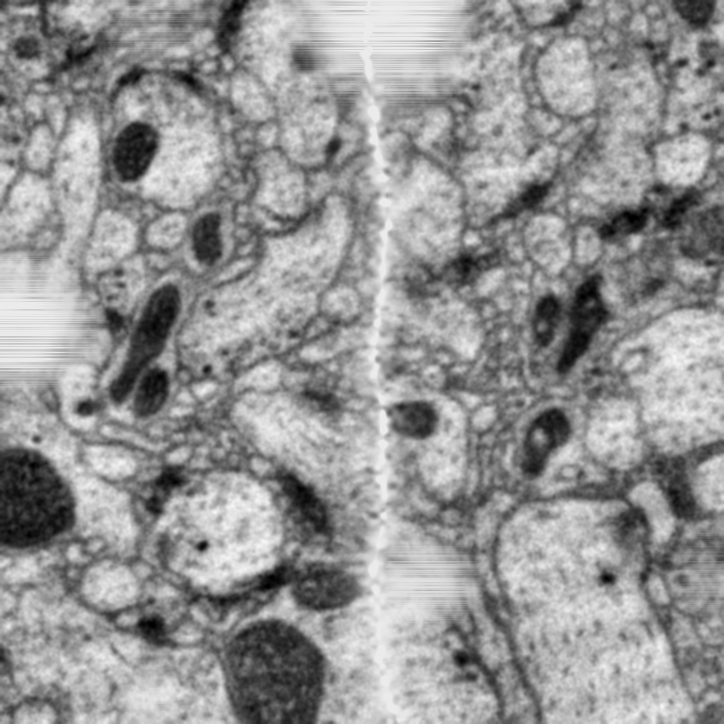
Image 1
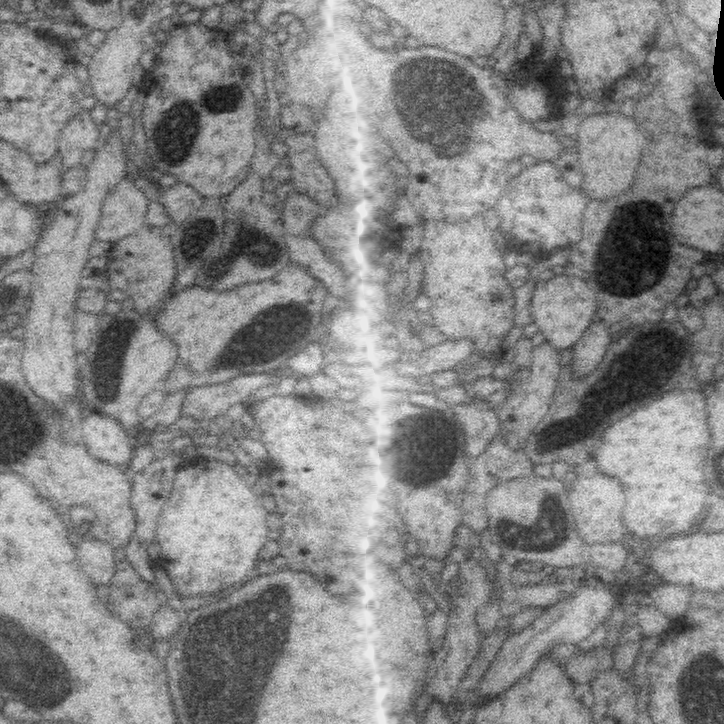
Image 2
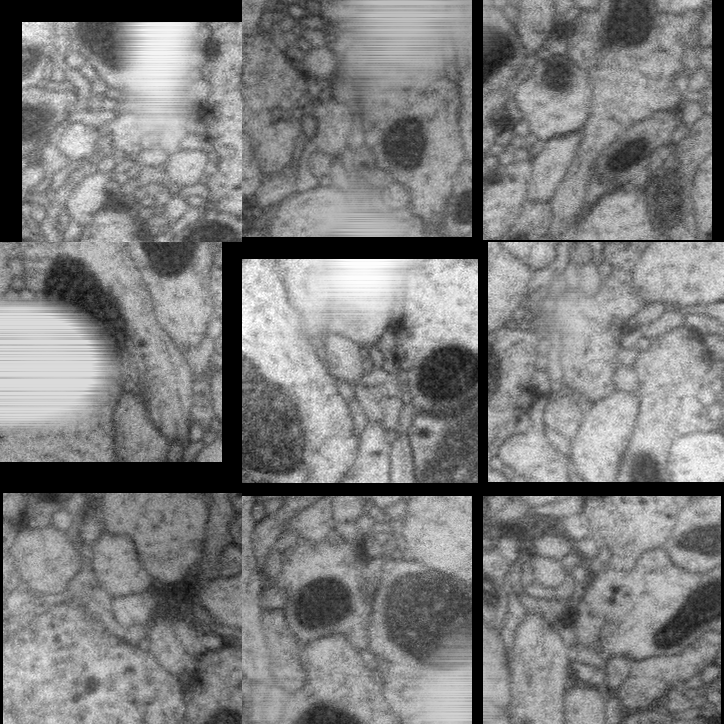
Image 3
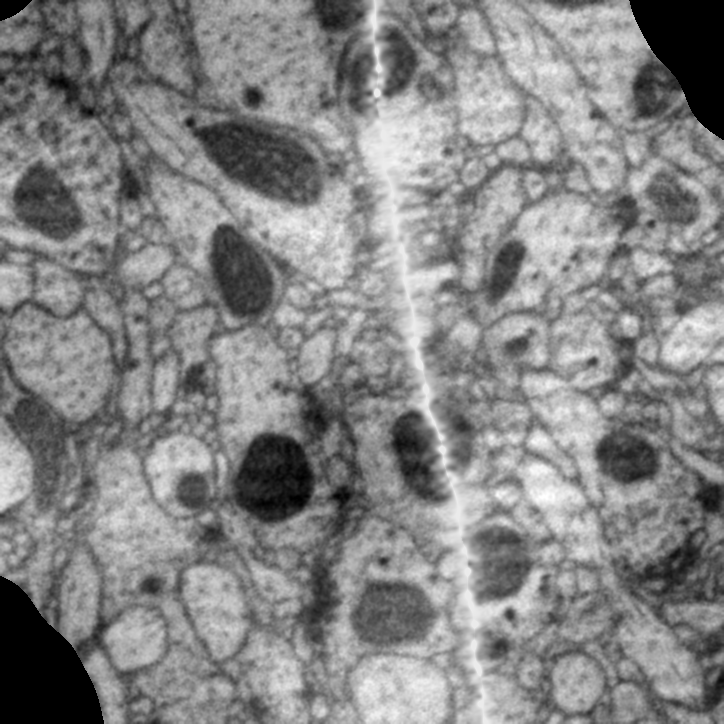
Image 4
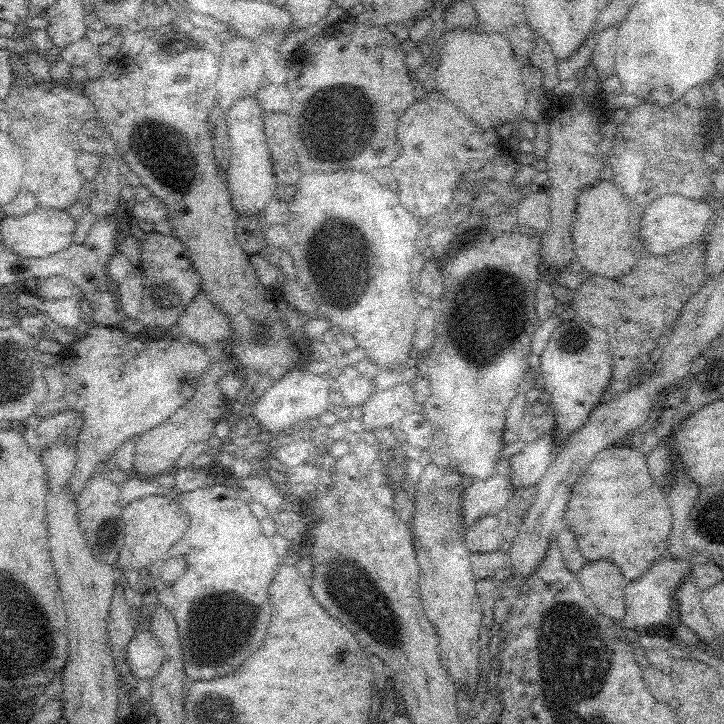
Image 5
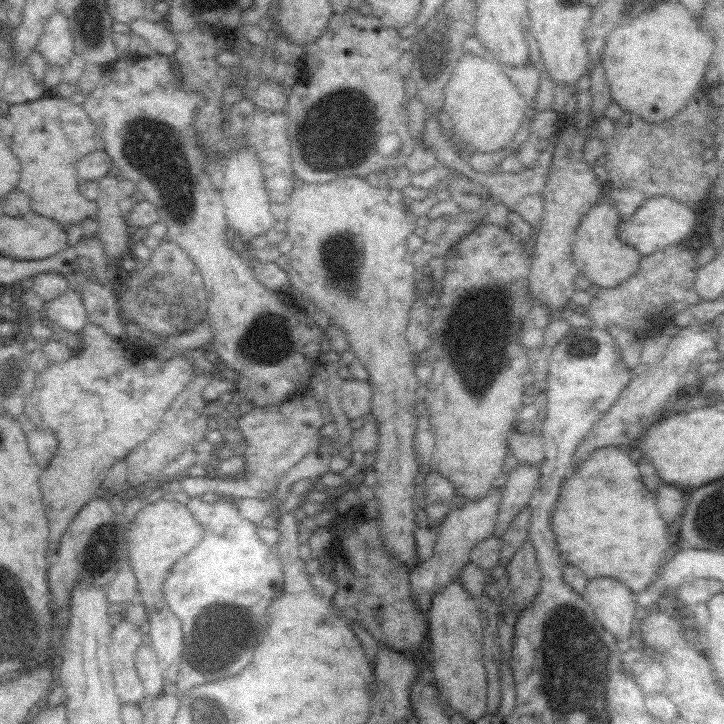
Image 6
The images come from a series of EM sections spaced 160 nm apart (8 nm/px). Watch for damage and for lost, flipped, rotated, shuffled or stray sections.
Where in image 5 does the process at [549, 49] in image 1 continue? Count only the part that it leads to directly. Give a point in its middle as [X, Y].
[603, 244]

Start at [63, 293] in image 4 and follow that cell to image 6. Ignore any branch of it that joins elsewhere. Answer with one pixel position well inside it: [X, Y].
[612, 602]

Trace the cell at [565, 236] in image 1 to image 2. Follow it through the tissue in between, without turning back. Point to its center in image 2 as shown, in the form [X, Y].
[562, 308]

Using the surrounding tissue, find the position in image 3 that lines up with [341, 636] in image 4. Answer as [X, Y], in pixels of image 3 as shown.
[504, 374]

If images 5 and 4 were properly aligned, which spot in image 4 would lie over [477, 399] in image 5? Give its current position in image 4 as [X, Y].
[244, 388]

